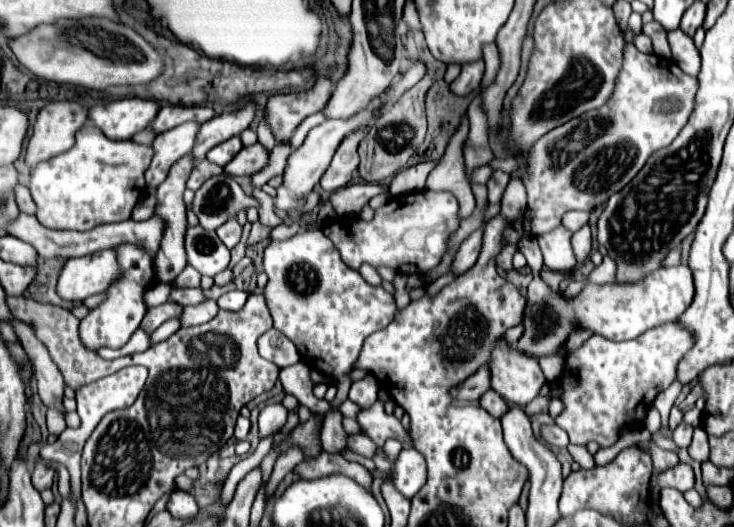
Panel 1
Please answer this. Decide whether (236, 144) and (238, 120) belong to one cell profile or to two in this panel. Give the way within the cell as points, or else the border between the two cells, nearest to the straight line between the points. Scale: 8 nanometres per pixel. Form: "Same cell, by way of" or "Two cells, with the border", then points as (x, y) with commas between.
Two cells, with the border (206, 160), (206, 155), (210, 149), (220, 145), (220, 143), (224, 143), (224, 141), (228, 141), (232, 137), (240, 136)

